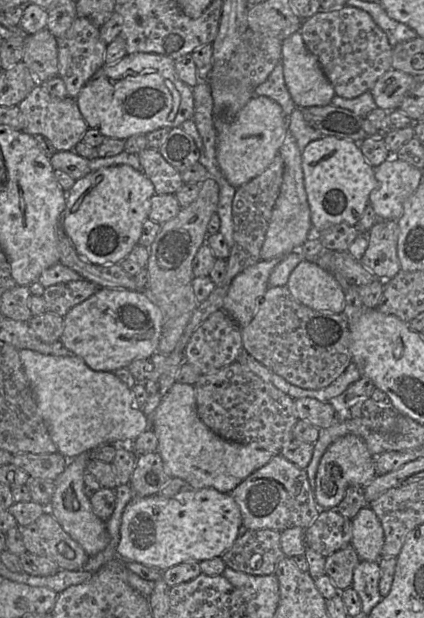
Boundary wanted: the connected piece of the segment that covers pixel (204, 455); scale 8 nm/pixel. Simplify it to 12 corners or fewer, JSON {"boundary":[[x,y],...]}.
{"boundary":[[178,381],[153,414],[168,473],[230,493],[273,457],[227,440]]}

